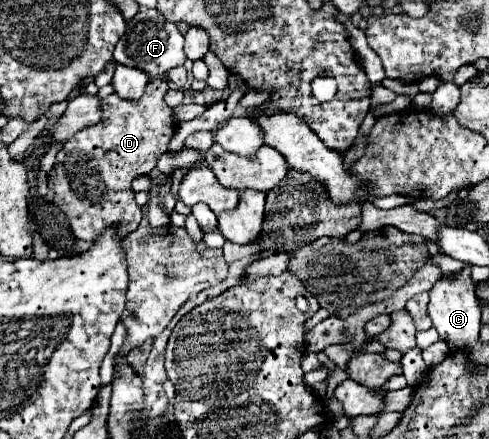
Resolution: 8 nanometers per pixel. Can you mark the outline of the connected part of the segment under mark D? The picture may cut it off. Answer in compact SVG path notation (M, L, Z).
M150 79L146 93L138 101L126 101L112 93L104 99L102 121L98 125L78 131L74 137L64 141L62 149L56 155L56 163L48 175L48 187L56 195L54 205L66 213L70 229L78 239L94 241L100 231L112 223L120 223L126 233L132 233L138 227L142 211L134 201L132 179L138 175L148 175L156 167L156 159L168 149L168 143L176 131L172 109L164 103L164 95L168 93L168 89L170 87L164 79Z

